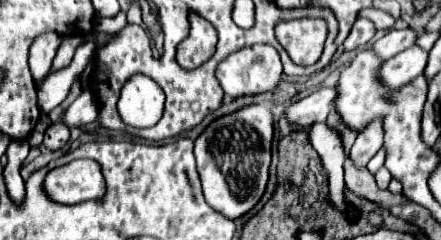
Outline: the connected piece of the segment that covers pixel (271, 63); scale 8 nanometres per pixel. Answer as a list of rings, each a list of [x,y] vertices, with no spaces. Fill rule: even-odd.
[[[252,45],[246,49],[240,49],[232,55],[228,55],[216,69],[216,77],[232,99],[244,97],[244,95],[258,95],[258,93],[270,93],[278,87],[282,81],[282,61],[278,57],[278,51],[270,45]]]

